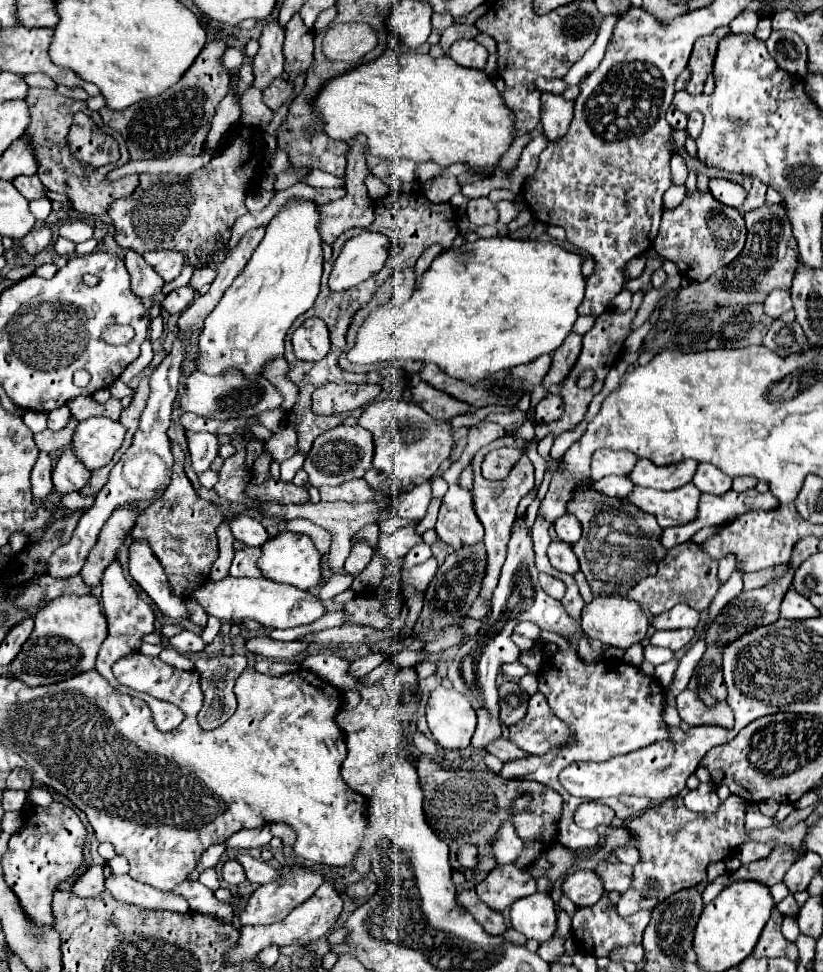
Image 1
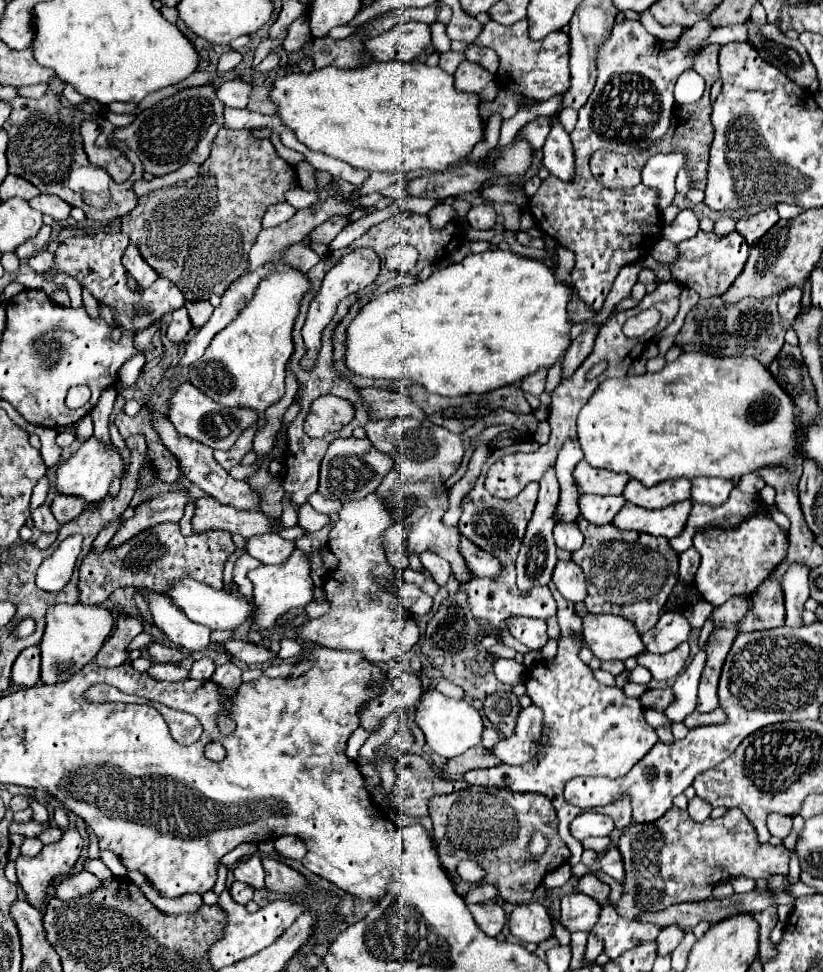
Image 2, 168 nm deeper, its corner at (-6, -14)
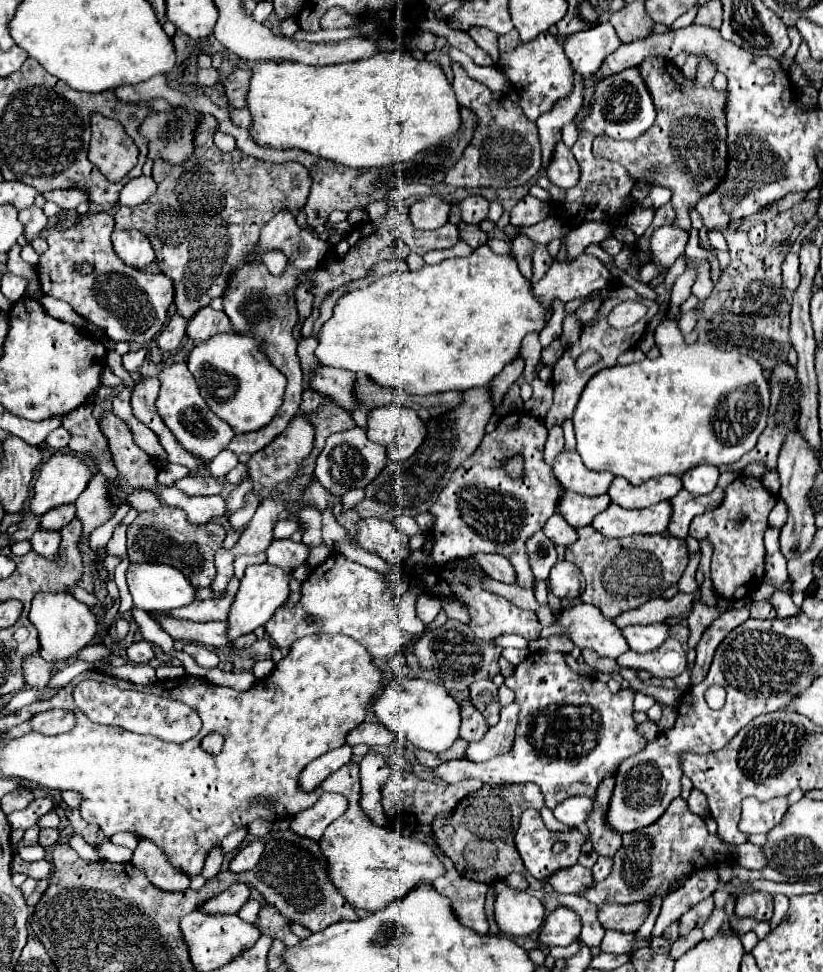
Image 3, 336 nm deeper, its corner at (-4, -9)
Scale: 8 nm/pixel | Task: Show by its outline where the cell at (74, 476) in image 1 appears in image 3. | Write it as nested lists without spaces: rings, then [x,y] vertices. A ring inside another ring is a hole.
[[[61,505],[61,507],[55,507],[53,511],[47,511],[39,525],[43,529],[49,529],[49,531],[59,531],[63,529],[71,519],[75,517],[75,505]]]

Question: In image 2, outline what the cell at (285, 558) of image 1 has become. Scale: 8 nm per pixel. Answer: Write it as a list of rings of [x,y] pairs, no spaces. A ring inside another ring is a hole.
[[[295,548],[293,554],[283,564],[259,566],[259,568],[251,570],[247,576],[255,586],[253,588],[253,600],[257,606],[255,626],[259,630],[275,624],[275,620],[279,616],[283,616],[285,612],[289,612],[293,608],[305,608],[313,600],[313,580],[311,580],[311,572],[309,572],[309,556],[299,548]]]

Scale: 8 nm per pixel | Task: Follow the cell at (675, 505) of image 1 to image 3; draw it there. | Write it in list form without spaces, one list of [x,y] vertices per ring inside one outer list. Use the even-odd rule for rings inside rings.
[[[611,503],[603,513],[593,517],[591,527],[605,537],[629,537],[639,533],[663,533],[669,525],[671,503],[655,503],[643,509],[621,509]]]

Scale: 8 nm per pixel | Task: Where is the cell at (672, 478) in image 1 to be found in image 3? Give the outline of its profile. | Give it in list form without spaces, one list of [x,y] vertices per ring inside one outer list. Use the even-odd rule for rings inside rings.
[[[675,475],[649,479],[639,487],[633,487],[627,479],[615,477],[607,495],[623,509],[641,509],[659,501],[669,501],[673,495],[677,495],[677,491],[681,491],[681,487],[681,479]]]

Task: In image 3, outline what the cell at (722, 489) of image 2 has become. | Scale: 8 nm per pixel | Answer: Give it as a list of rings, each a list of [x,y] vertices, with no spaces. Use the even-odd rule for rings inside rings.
[[[701,465],[701,467],[693,467],[693,471],[685,471],[685,475],[681,475],[681,483],[683,483],[683,489],[687,489],[689,493],[705,495],[715,489],[717,477],[719,477],[717,467]]]

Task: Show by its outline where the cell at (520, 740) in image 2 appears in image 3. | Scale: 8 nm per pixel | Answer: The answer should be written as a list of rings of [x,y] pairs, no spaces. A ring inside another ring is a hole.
[[[515,703],[503,707],[499,723],[495,727],[489,727],[481,741],[469,743],[469,747],[465,749],[465,759],[469,759],[469,761],[487,761],[495,755],[509,753],[509,749],[513,747],[513,737],[515,737],[515,727],[517,727],[517,713],[519,713],[519,707]]]

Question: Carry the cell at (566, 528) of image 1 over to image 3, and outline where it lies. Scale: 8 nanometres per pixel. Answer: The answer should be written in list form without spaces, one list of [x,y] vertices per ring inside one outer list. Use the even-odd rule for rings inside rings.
[[[555,513],[545,525],[543,525],[543,533],[555,543],[555,545],[569,545],[569,543],[575,543],[577,541],[577,533],[575,533],[575,529],[569,525],[569,523],[565,523],[565,519],[559,515],[559,513]]]

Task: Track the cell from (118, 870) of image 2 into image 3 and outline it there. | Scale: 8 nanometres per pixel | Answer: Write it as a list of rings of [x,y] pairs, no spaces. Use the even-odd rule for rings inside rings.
[[[117,833],[117,835],[111,837],[111,841],[117,843],[117,845],[125,845],[125,847],[129,847],[129,849],[135,849],[137,843],[139,843],[137,835],[133,835],[133,833]]]

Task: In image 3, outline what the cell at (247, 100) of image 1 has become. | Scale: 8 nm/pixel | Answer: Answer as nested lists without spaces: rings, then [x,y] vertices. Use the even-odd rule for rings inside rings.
[[[213,67],[197,71],[197,85],[215,85],[217,81],[219,81],[219,73]]]

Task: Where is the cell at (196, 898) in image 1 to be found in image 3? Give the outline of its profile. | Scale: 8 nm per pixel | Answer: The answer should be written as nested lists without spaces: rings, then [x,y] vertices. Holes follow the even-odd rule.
[[[141,839],[133,851],[131,861],[135,867],[145,871],[155,887],[163,891],[185,891],[189,887],[189,877],[181,875],[181,871],[177,871],[177,867],[167,861],[165,851],[161,851],[161,847],[155,847],[153,841]]]

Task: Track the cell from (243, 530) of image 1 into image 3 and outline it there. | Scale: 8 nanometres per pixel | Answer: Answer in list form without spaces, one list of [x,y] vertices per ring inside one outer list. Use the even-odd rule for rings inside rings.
[[[291,539],[271,541],[267,549],[267,561],[285,571],[297,569],[307,561],[307,557],[309,557],[309,547],[305,543],[295,543]]]

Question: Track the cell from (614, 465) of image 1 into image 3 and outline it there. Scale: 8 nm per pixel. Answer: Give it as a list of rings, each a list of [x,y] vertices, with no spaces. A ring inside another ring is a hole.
[[[563,449],[553,461],[553,475],[565,491],[573,491],[587,497],[597,497],[607,493],[609,483],[615,479],[613,473],[593,473],[583,463],[575,451]],[[599,487],[599,489],[591,489]]]

